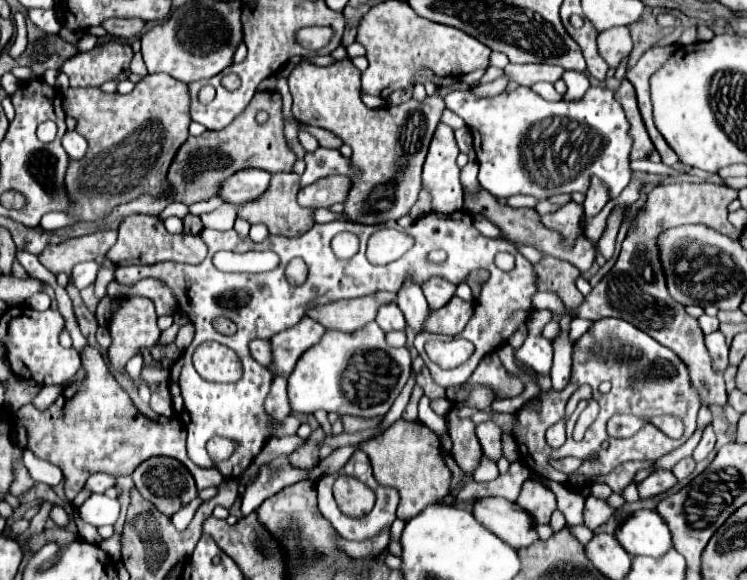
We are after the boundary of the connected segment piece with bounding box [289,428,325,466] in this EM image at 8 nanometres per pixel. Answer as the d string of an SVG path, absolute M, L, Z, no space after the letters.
M321 428L313 430L311 436L305 440L305 444L289 454L291 464L295 464L295 466L315 466L319 462L319 448L321 448L319 444L323 440L325 440L325 432Z

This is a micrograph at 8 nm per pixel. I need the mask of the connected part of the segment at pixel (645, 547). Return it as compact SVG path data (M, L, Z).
M655 510L633 512L615 532L617 540L631 556L663 556L671 544L671 532Z

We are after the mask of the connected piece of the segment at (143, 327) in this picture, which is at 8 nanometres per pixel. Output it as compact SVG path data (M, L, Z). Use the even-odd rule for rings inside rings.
M125 296L121 310L115 314L109 332L113 336L109 358L119 370L125 370L125 362L141 350L157 344L161 330L157 328L155 306L149 298Z

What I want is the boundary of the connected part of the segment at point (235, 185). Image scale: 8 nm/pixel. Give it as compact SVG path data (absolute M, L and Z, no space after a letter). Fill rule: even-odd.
M239 170L221 182L217 196L229 204L243 204L261 196L269 188L271 174L265 170Z

